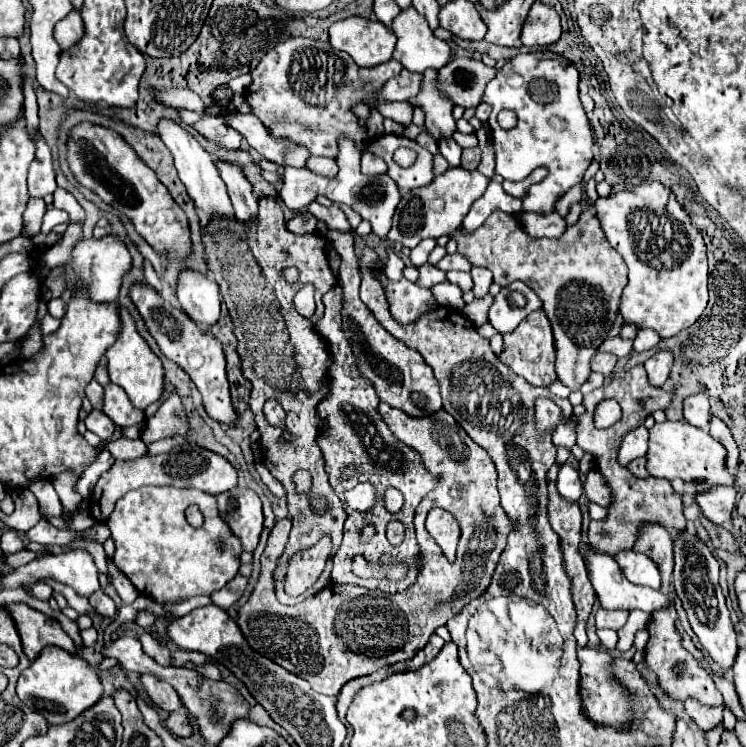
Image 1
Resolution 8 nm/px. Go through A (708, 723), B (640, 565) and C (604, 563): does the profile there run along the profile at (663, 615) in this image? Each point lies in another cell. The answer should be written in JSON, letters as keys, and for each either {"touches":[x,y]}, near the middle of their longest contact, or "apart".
{"A":{"touches":[703,704]},"B":"apart","C":{"touches":[661,608]}}

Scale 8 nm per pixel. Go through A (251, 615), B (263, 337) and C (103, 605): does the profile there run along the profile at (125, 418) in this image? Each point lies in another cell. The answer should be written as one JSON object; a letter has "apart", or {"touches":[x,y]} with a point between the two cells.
{"A":"apart","B":"apart","C":"apart"}

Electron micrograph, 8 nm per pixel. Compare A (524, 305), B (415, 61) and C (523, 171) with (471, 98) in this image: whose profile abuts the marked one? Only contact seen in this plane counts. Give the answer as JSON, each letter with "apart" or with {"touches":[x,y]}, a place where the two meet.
{"A":"apart","B":{"touches":[445,65]},"C":{"touches":[485,86]}}

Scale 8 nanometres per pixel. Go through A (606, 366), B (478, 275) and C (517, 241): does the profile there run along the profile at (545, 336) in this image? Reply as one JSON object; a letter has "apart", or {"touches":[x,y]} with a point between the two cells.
{"A":"apart","B":"apart","C":{"touches":[554,340]}}

